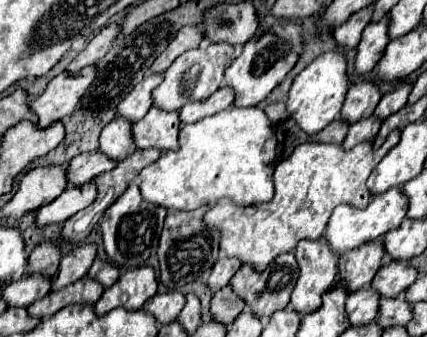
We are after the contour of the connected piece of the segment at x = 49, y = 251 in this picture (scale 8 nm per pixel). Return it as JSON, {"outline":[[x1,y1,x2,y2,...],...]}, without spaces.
{"outline":[[41,242,29,254,29,272,41,272,45,276,53,276,61,262,61,248,53,242]]}

